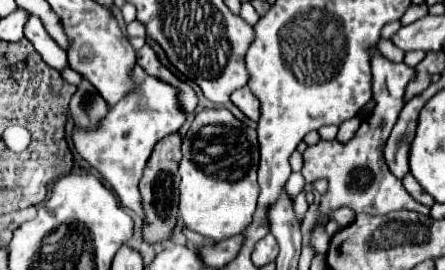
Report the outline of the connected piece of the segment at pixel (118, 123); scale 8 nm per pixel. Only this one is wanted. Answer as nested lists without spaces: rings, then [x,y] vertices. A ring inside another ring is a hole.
[[[140,66],[134,68],[132,76],[136,82],[134,92],[124,96],[116,106],[106,112],[106,118],[102,120],[98,130],[74,130],[72,142],[76,152],[110,182],[120,198],[120,204],[134,210],[144,220],[142,200],[138,192],[142,170],[156,142],[172,132],[178,132],[186,120],[186,114],[178,106],[176,88],[148,76]]]

